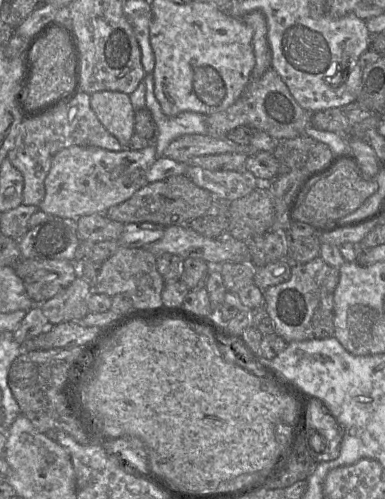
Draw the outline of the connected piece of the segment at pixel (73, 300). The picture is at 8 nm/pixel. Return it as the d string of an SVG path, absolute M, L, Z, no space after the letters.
M78 275L69 286L42 302L40 308L50 325L78 320L89 312L87 298L91 292L91 286Z

